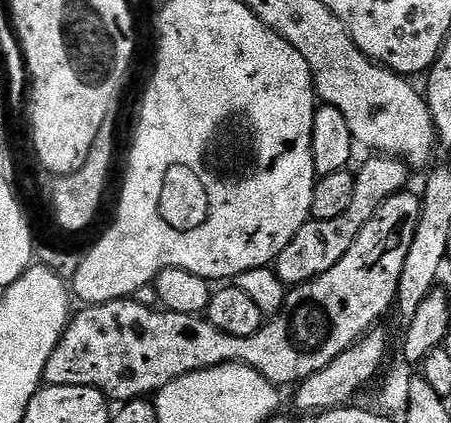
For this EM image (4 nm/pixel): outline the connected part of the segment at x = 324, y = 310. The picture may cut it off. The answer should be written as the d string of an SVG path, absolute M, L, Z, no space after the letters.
M400 192L383 201L381 208L377 208L377 212L373 212L373 216L369 216L365 228L361 228L361 232L357 232L357 240L353 240L349 252L345 252L345 256L341 256L341 260L337 260L337 264L333 264L333 268L329 268L329 272L325 272L305 284L288 289L287 298L284 300L283 307L279 309L278 314L274 315L270 320L264 321L263 327L254 336L245 336L244 338L229 336L229 332L221 332L221 328L213 328L213 324L208 322L206 317L198 314L178 314L172 310L162 308L145 308L134 300L87 304L79 308L83 310L76 309L71 321L67 323L65 332L57 346L53 348L53 354L49 356L49 362L45 364L43 382L48 386L92 386L100 390L112 403L122 404L131 402L134 398L154 396L166 388L175 378L191 374L194 370L208 370L213 366L223 366L226 362L239 362L242 366L248 366L257 372L261 372L261 376L265 376L265 380L269 380L274 386L280 388L294 387L300 380L313 376L313 372L317 372L321 368L325 368L333 360L337 360L337 356L341 356L341 352L345 352L345 348L352 346L357 339L364 338L368 332L376 329L382 323L379 321L386 314L389 314L389 311L394 307L397 288L401 280L401 268L405 268L405 256L409 254L409 244L413 242L413 232L416 231L416 222L419 219L420 199L416 195L414 198L413 195L407 193Z

